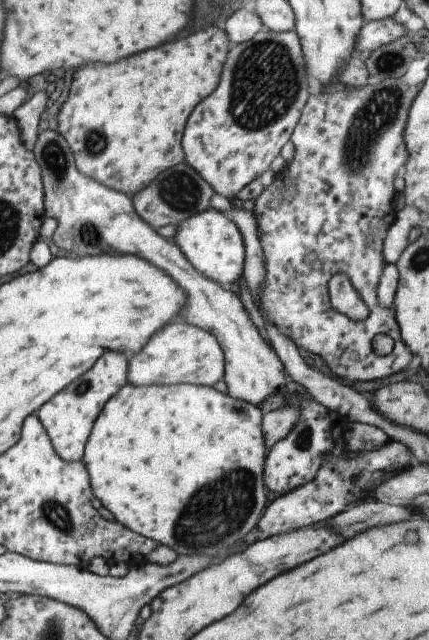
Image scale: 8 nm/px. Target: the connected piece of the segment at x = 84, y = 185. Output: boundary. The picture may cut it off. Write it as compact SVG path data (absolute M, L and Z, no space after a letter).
M56 130L37 131L30 150L40 169L43 217L57 219L57 227L50 237L55 247L79 257L101 253L135 255L147 263L153 263L153 267L161 267L161 271L165 271L165 275L169 275L173 283L185 291L185 307L181 307L179 317L189 325L209 331L221 347L224 359L222 380L229 397L259 407L265 399L284 389L281 360L269 343L261 339L233 288L220 286L202 273L197 273L175 243L158 235L154 228L137 217L130 196L79 173L67 142Z

